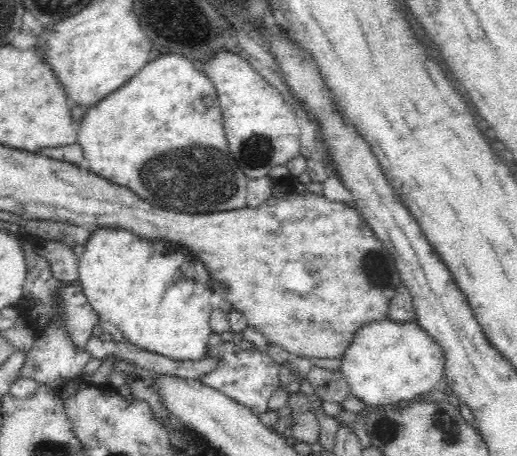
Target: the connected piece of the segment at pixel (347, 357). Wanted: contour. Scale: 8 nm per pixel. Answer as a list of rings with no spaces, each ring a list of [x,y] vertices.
[[[386,315],[366,321],[354,332],[350,345],[342,355],[341,370],[352,394],[366,405],[384,405],[423,397],[438,386],[444,373],[441,345],[422,329],[416,319],[396,321]]]

